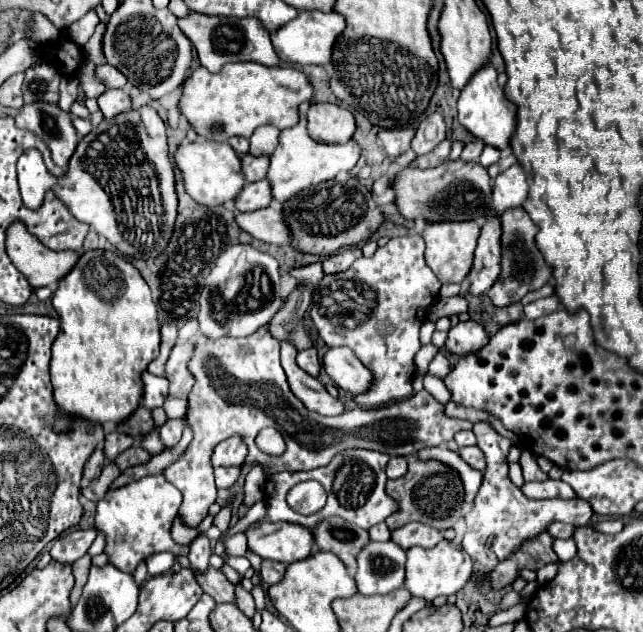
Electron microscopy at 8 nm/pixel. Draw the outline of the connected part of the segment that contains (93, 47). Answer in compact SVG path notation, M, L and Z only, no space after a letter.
M107 21L100 22L95 32L89 39L88 43L83 47L83 53L86 59L91 60L95 65L103 65L107 63L107 60L102 52L102 38L105 32L105 26Z

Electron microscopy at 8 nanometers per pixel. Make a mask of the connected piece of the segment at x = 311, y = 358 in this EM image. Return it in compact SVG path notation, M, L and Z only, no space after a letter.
M309 348L309 350L303 350L297 354L297 364L311 376L319 376L321 374L321 362L319 362L319 356L317 356L317 350L315 348Z

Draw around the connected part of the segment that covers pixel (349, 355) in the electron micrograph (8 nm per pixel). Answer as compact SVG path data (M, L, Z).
M331 348L323 358L323 368L341 390L353 396L367 392L373 384L371 370L367 370L349 348Z

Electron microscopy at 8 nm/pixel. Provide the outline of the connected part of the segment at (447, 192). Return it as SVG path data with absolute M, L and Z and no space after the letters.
M447 160L437 168L405 168L397 172L393 182L397 194L397 206L409 220L425 216L425 220L479 220L487 214L491 202L491 178L487 170L475 162Z

